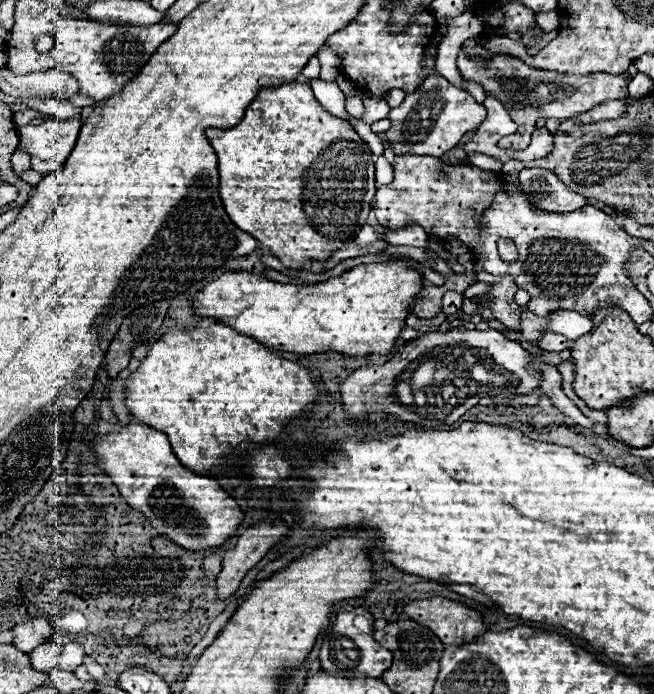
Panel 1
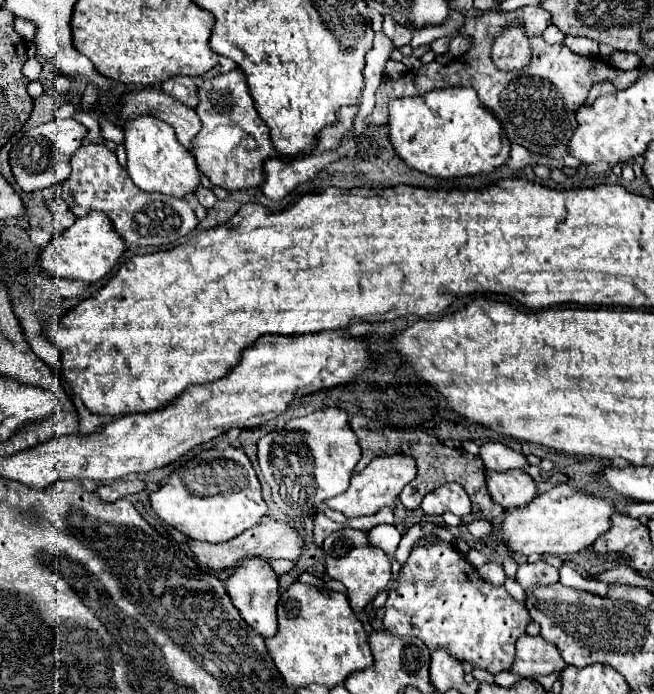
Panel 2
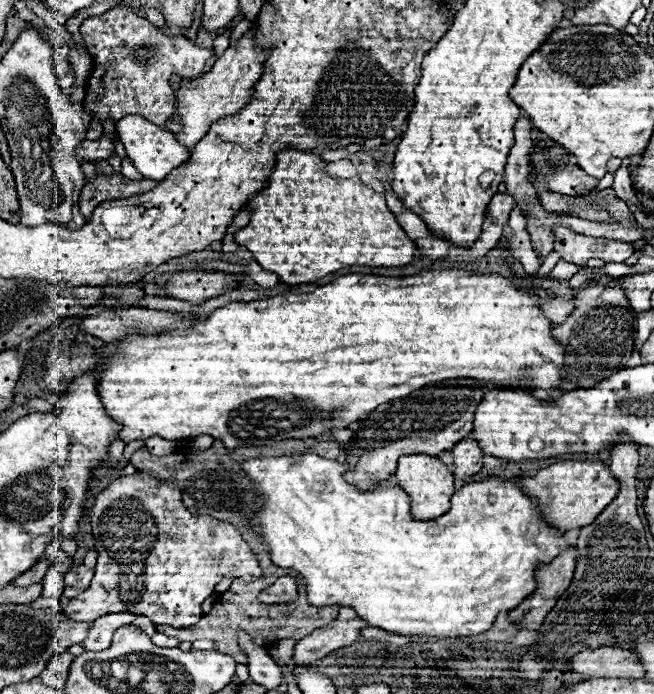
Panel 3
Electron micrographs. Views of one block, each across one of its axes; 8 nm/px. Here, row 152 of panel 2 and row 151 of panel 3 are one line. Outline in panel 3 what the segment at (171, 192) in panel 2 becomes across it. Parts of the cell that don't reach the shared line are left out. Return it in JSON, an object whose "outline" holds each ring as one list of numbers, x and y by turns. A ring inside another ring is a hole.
{"outline":[[128,114,124,116,122,120,118,120,118,138,120,142,126,146,126,152,128,152,128,158,134,162,134,166,142,172,144,178,150,178,150,180,164,180,174,168,182,166,184,162,190,160,192,152,188,148,184,148,176,136,172,132,166,132,162,130,160,126,148,122,146,118,138,116,138,114]]}

